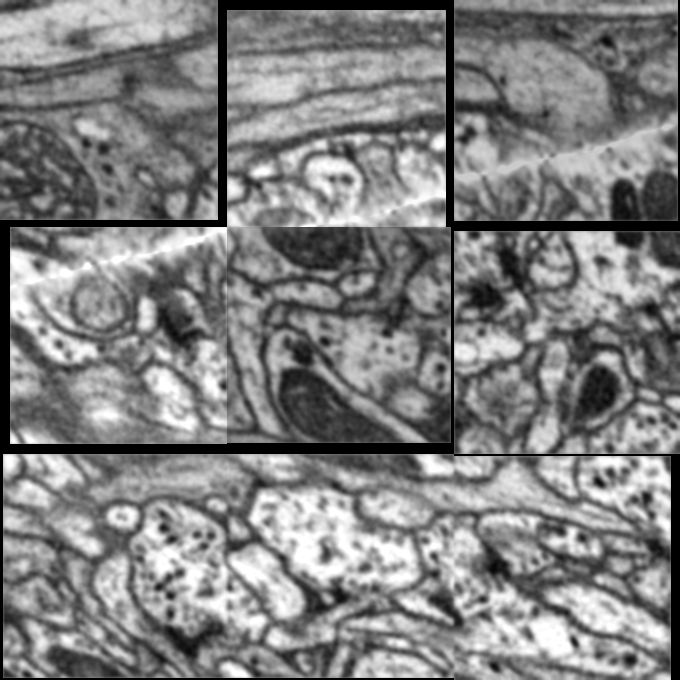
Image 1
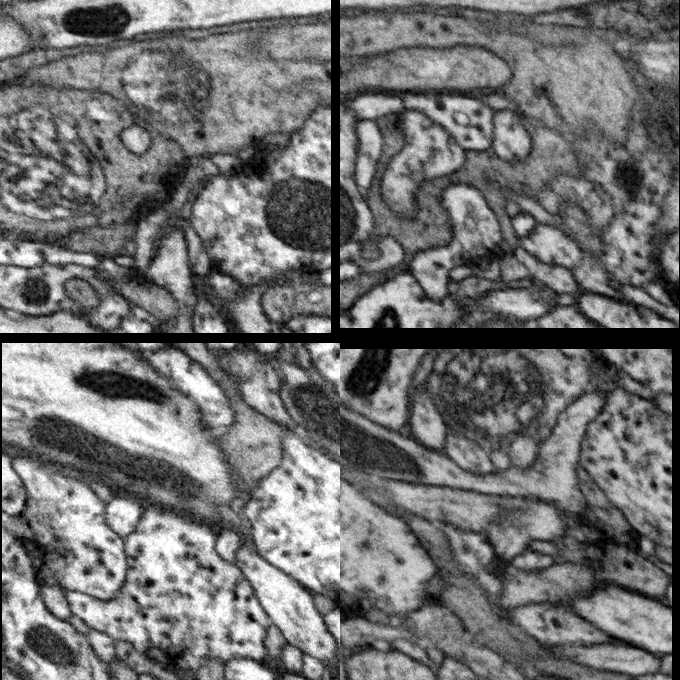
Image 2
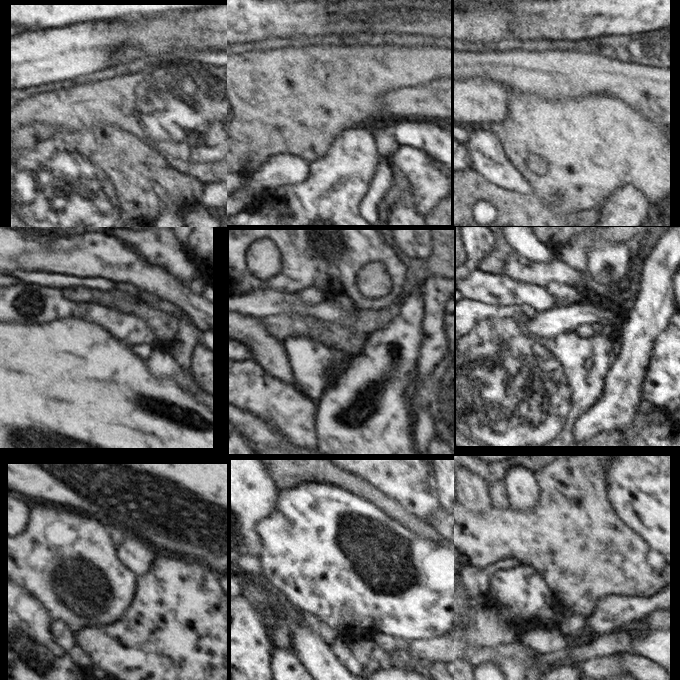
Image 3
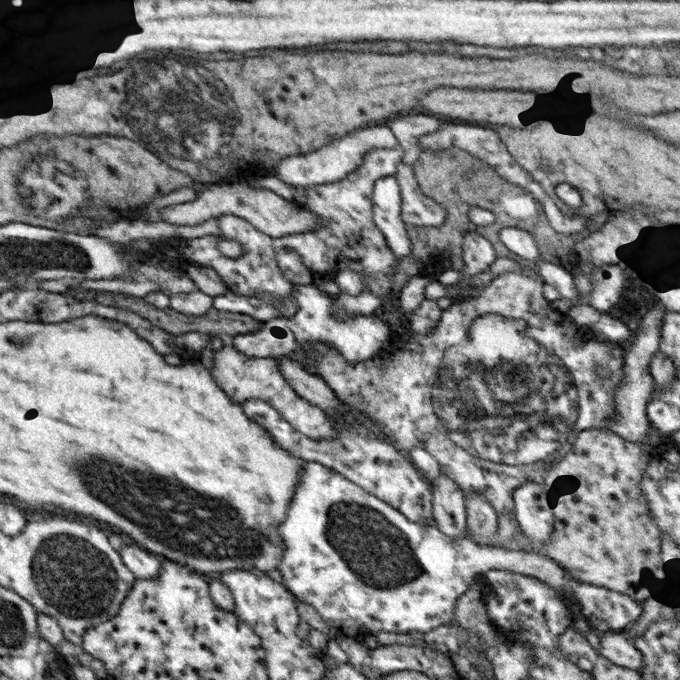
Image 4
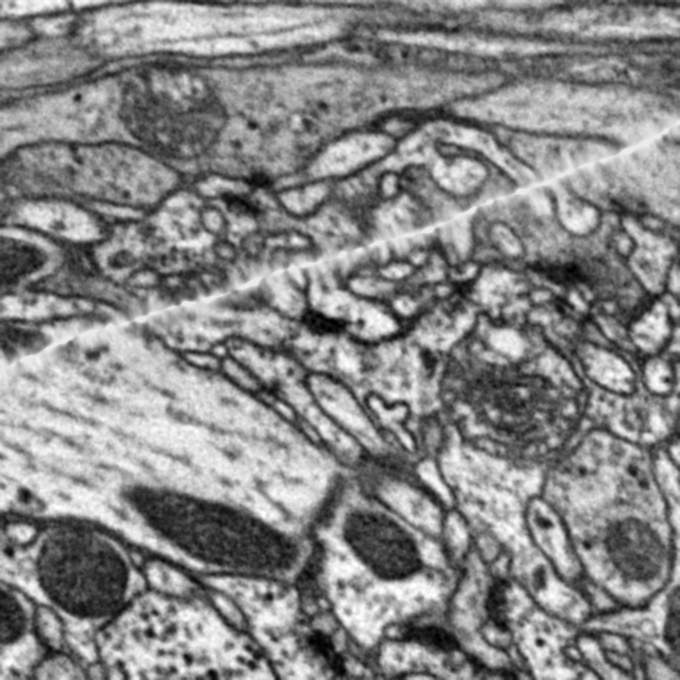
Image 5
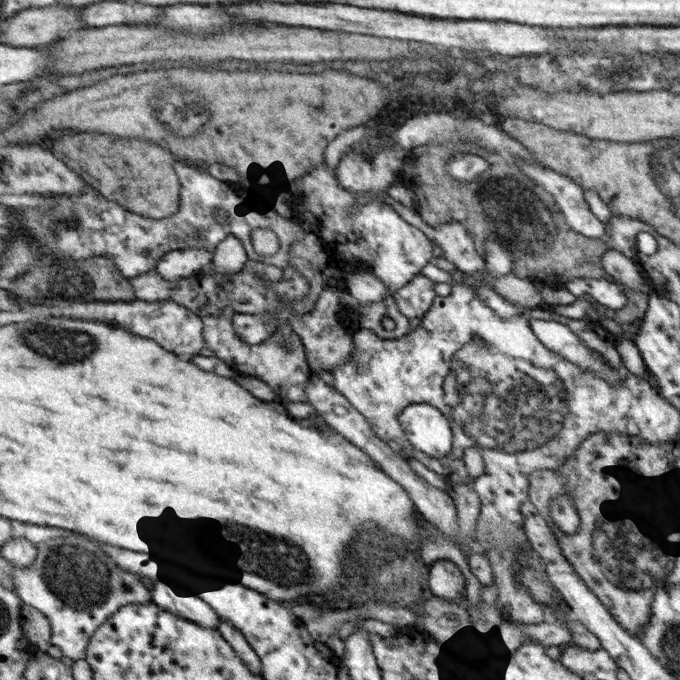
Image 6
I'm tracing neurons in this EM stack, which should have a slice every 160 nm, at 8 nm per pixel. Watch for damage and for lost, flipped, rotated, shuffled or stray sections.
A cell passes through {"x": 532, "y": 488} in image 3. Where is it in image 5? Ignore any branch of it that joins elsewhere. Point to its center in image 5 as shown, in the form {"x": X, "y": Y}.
{"x": 547, "y": 528}

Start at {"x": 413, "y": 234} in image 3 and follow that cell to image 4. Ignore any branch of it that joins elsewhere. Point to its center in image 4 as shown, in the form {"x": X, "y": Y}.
{"x": 416, "y": 210}

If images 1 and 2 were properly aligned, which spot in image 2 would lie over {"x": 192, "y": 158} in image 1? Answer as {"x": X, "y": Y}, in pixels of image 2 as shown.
{"x": 196, "y": 141}

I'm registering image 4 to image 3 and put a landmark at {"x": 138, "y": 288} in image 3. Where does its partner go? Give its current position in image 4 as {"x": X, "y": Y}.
{"x": 152, "y": 294}

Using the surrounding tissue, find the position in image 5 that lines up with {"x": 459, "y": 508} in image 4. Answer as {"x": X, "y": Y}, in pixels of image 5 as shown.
{"x": 466, "y": 505}

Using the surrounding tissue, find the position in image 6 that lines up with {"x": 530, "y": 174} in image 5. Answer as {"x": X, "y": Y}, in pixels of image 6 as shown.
{"x": 536, "y": 169}

